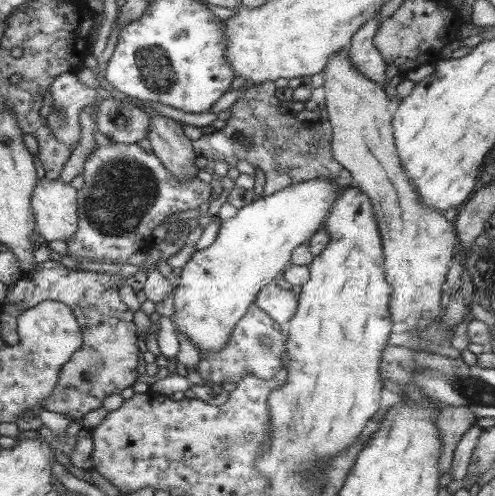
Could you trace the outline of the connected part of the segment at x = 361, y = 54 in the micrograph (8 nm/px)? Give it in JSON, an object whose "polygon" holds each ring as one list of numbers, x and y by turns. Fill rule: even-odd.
{"polygon":[[380,10,354,36,346,49,353,68,368,80,383,85,386,83,386,68,383,56,374,46,373,40,378,32,377,22]]}

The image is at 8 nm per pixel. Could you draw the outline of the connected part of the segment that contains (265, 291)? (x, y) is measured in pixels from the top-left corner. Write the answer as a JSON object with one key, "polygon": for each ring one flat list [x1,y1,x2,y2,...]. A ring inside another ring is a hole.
{"polygon":[[271,283,262,288,255,302,278,325,289,322,296,314,299,298,281,284]]}

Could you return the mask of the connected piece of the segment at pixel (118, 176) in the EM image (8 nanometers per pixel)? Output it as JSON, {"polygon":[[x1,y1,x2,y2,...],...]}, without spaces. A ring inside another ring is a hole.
{"polygon":[[110,141,107,145,98,145,87,154,81,174,85,185,77,191,78,231,64,242,69,246,71,256,81,256,82,259,110,259,114,264,126,264,136,252,153,248,152,231,166,217,176,212,194,210,213,198,210,183,197,176,190,180,177,180,162,166,162,161,151,149,144,149,138,143]]}

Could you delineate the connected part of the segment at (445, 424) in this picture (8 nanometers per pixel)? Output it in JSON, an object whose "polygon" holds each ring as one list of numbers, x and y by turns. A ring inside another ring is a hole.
{"polygon":[[443,406,437,416,437,425,440,431,443,451,438,465,438,476,451,470,454,451,464,433,477,424,479,416,468,407]]}

